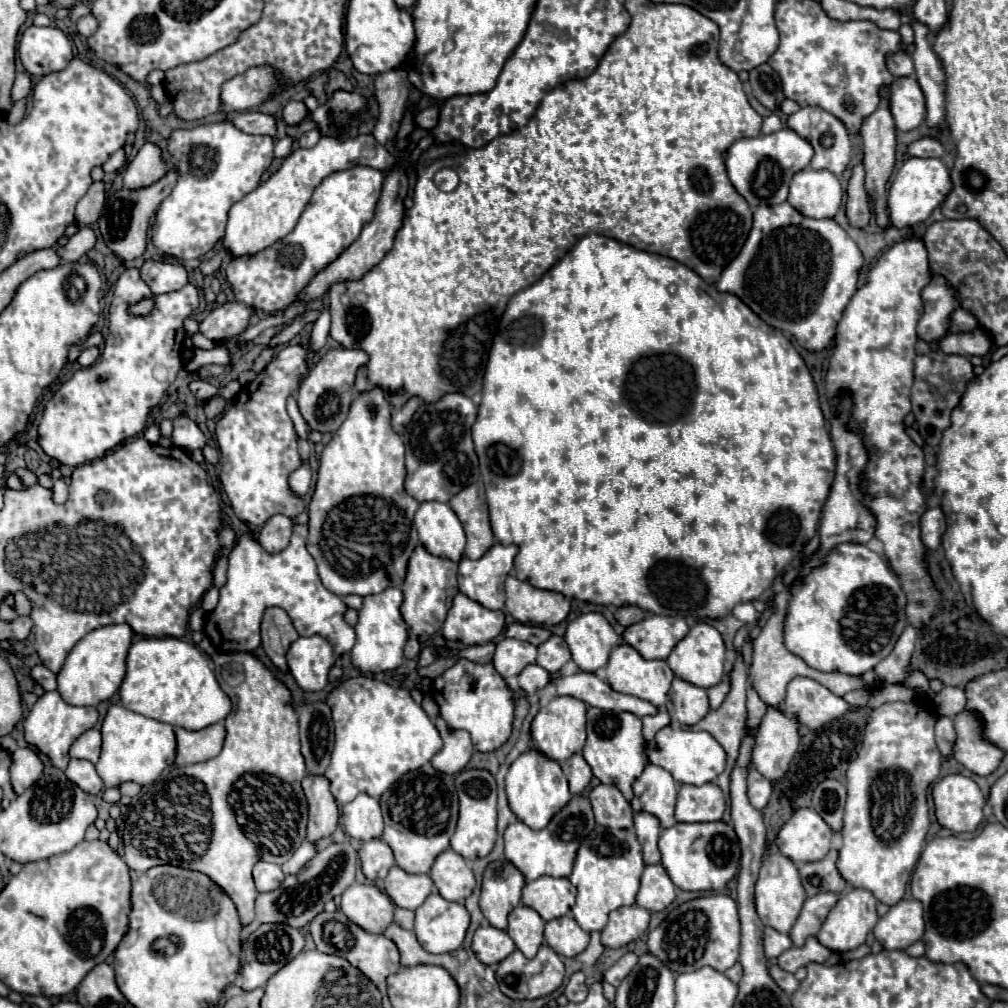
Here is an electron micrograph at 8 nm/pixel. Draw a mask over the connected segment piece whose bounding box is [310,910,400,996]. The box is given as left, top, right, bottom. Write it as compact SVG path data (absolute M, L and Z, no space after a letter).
M336 910L332 914L328 914L328 912L318 914L310 922L310 934L320 952L346 958L352 966L356 966L362 974L366 974L378 986L378 990L386 996L386 978L400 970L400 954L398 954L396 944L390 938L386 938L384 934L370 934L370 932L362 930L358 924L350 922L340 910Z

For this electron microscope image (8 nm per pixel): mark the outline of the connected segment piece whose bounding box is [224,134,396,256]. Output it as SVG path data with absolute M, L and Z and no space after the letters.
M372 134L360 136L346 136L346 138L332 138L322 136L320 142L312 148L296 148L290 156L284 158L278 172L274 172L266 182L262 182L256 190L246 194L240 202L236 202L228 212L228 224L224 234L224 246L234 256L248 256L256 254L276 240L290 234L306 208L314 188L332 172L346 170L350 166L370 166L376 170L390 170L396 158L374 140Z

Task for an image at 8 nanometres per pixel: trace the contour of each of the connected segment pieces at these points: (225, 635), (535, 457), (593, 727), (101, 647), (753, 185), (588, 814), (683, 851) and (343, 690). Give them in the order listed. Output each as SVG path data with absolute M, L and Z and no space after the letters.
M302 524L294 526L288 548L284 548L278 554L268 554L258 544L258 540L250 534L244 534L238 538L236 546L228 555L228 577L226 586L220 588L220 602L218 602L216 610L212 614L208 614L206 626L204 626L204 634L212 640L216 650L220 650L220 652L252 652L254 648L258 648L260 646L260 618L268 606L284 608L290 614L300 636L318 634L322 638L328 638L328 642L336 650L336 654L346 654L348 650L352 650L356 638L354 638L354 628L344 622L346 606L336 594L332 594L330 590L326 590L322 586L318 570L316 570L316 562L306 550L306 538L308 538L308 528Z
M588 234L576 242L576 246L560 260L552 270L548 270L538 282L532 286L520 290L516 296L510 298L508 308L502 316L498 336L492 342L486 372L484 372L484 382L482 382L482 402L478 406L478 418L472 426L472 438L478 454L478 466L480 466L480 476L484 482L486 490L486 502L490 510L490 524L496 542L500 544L516 544L518 554L514 558L514 570L516 578L530 582L536 588L542 590L554 590L564 594L566 598L576 598L576 600L586 600L592 604L604 604L604 606L626 606L634 604L640 606L642 610L662 614L662 616L696 616L696 618L724 618L732 612L736 604L742 602L752 602L764 594L774 582L774 578L788 568L796 558L800 558L806 542L816 534L816 524L822 512L822 506L828 498L832 480L834 480L834 470L836 470L836 452L830 440L830 434L826 430L826 422L820 410L818 402L818 392L814 386L814 380L802 360L802 356L796 352L792 342L776 328L768 326L740 298L734 294L724 294L718 292L712 284L706 284L694 270L688 266L676 262L674 258L662 256L662 254L650 254L644 250L638 250L634 246L622 244L614 238L602 236L602 234Z
M602 708L588 710L588 724L586 724L586 744L584 744L584 760L590 764L592 774L602 782L616 786L624 798L632 800L632 784L642 774L646 766L644 754L644 738L642 738L642 720L634 714L620 714Z
M108 624L86 634L68 654L58 672L58 692L72 706L98 706L108 700L122 684L126 672L126 656L132 644L132 628L128 624Z
M782 128L772 134L760 134L756 138L736 140L726 154L726 168L730 182L752 208L764 204L774 206L786 200L792 174L796 174L796 170L804 170L810 164L812 156L814 150L806 138L798 136L790 128Z
M578 796L570 800L560 814L556 814L550 824L542 830L530 830L524 822L514 822L504 832L504 844L506 844L506 858L526 876L526 880L536 880L544 874L548 876L570 876L572 864L576 858L576 850L580 848L580 842L584 840L588 828L596 828L592 804L588 796Z
M722 820L704 824L682 824L676 822L664 828L658 840L662 852L662 864L672 882L682 890L724 890L726 884L736 876L740 864L740 846L732 824Z
M358 676L340 682L326 698L332 706L336 726L336 744L326 778L332 782L332 794L338 806L348 804L356 794L368 792L380 798L392 782L410 770L428 764L442 750L442 738L428 714L410 696L410 690Z

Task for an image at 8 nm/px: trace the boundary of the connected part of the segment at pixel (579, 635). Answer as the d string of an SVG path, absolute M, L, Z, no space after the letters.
M588 612L574 618L568 624L564 638L572 652L572 660L584 672L596 672L606 666L610 650L618 642L614 628L598 612Z

